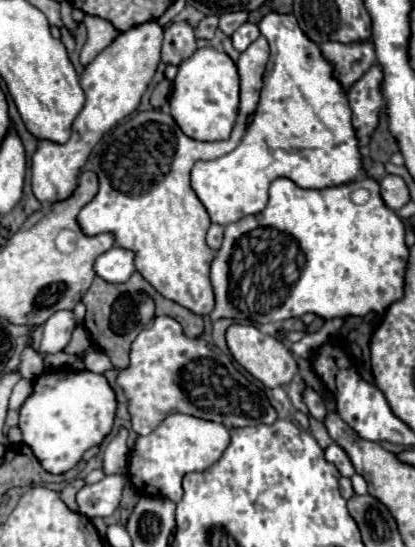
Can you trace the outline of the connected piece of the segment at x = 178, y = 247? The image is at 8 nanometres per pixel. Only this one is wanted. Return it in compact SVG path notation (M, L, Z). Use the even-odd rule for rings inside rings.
M260 36L246 52L240 54L240 60L236 62L238 74L240 74L240 110L236 124L232 128L232 134L228 140L222 142L200 142L190 136L186 136L176 120L170 114L164 114L162 110L146 110L138 112L130 120L118 124L106 138L102 140L100 150L92 158L92 170L98 176L98 192L96 196L78 212L76 222L80 230L86 236L98 236L98 234L112 234L114 244L126 250L134 252L134 266L136 270L166 298L190 308L194 314L204 316L210 314L214 308L214 290L210 284L210 264L214 260L214 252L206 244L206 232L210 226L208 212L204 204L198 200L190 186L190 170L194 162L198 160L214 160L218 156L224 156L226 152L234 150L240 140L246 126L246 118L254 112L262 88L262 72L266 68L266 60L270 56L270 48L266 44L266 38Z

